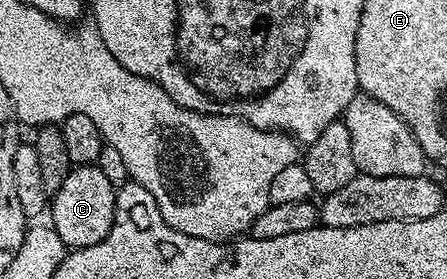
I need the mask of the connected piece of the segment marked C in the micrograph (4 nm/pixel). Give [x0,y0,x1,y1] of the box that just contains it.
[50,165,116,248]

